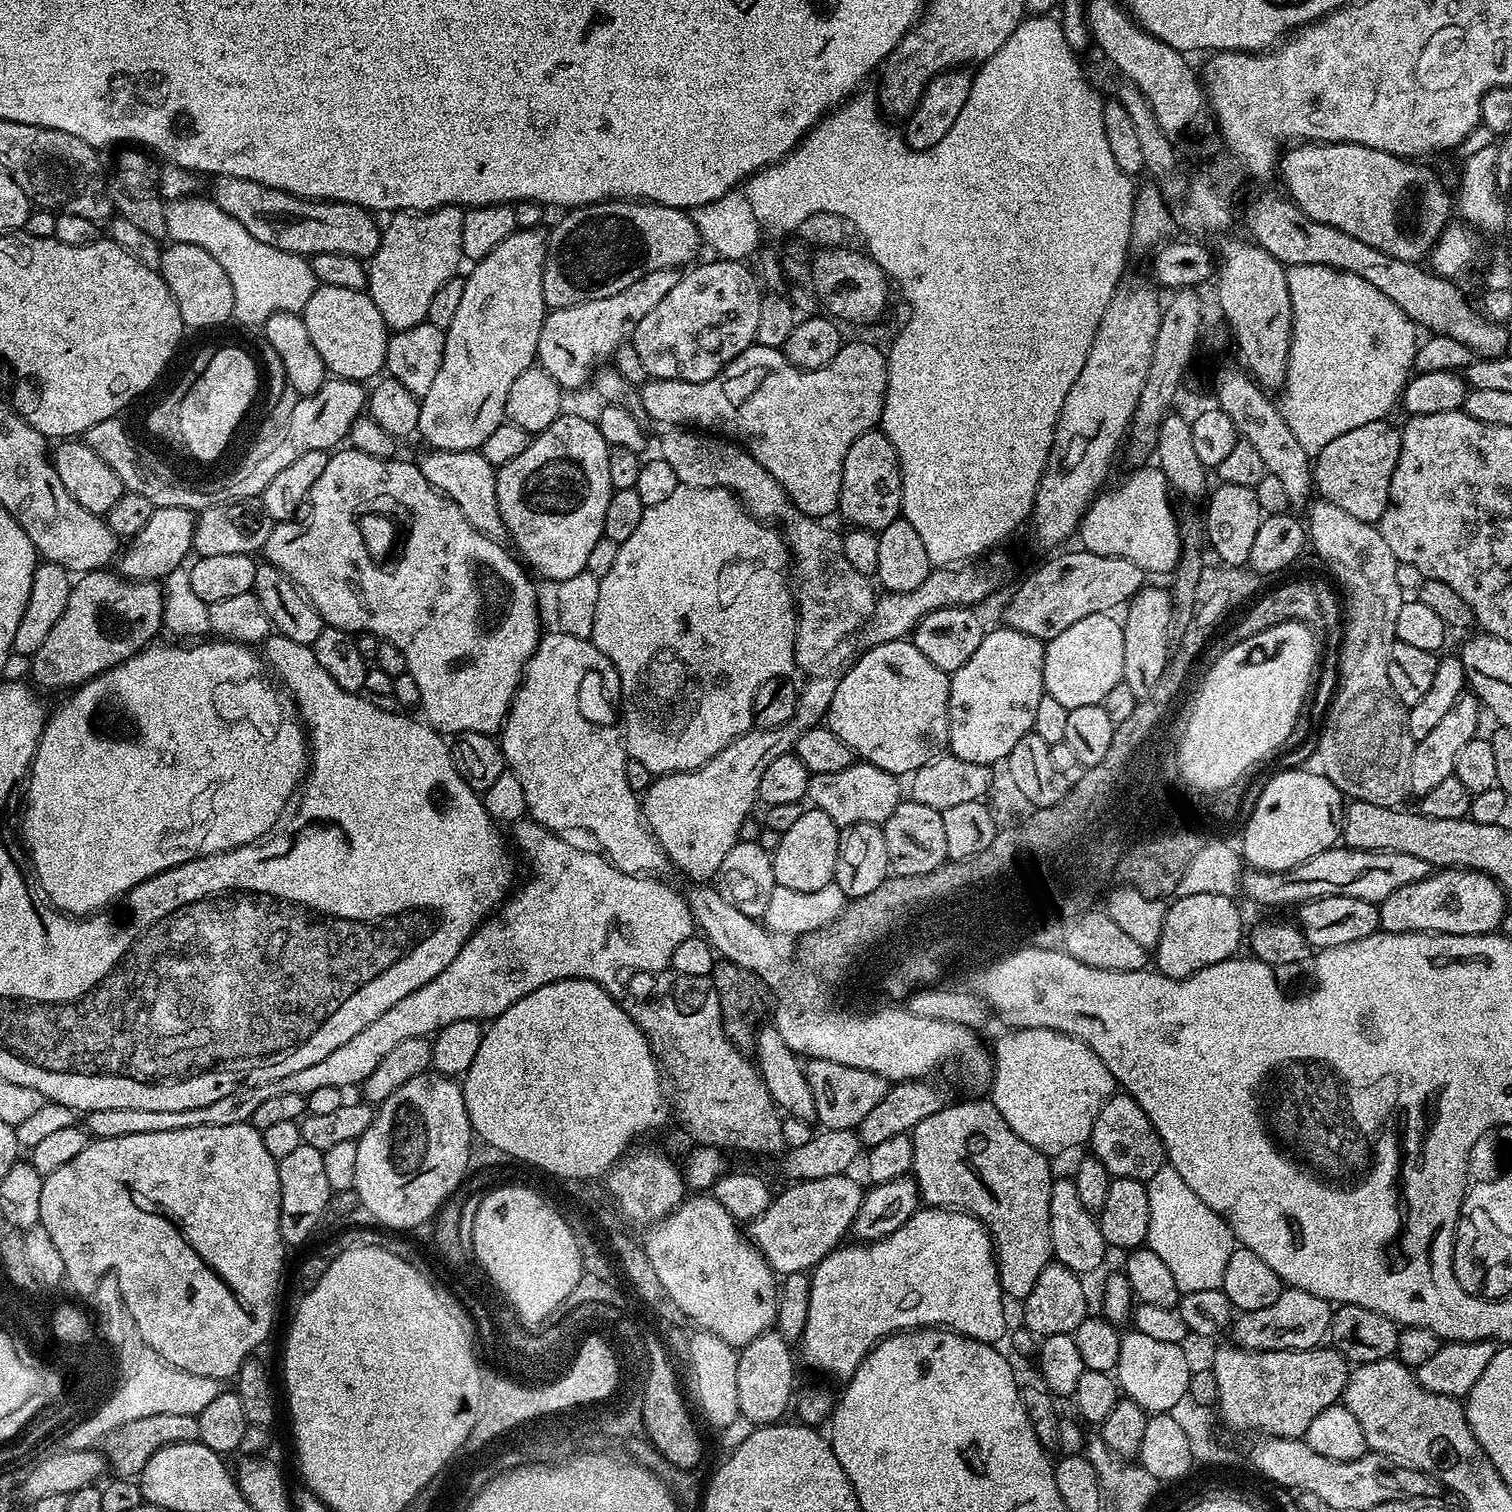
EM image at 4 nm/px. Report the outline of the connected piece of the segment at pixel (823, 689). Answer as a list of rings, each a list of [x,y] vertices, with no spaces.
[[[816,676],[808,685],[800,688],[800,701],[796,707],[794,718],[777,728],[761,728],[749,730],[740,736],[726,750],[722,750],[710,762],[693,772],[671,772],[665,776],[657,776],[652,781],[647,792],[642,796],[642,811],[648,829],[656,836],[656,841],[662,850],[672,860],[673,869],[685,872],[692,882],[708,882],[711,876],[715,877],[721,871],[726,856],[731,848],[741,839],[740,831],[752,812],[752,807],[757,807],[760,795],[762,774],[766,774],[766,766],[774,762],[774,758],[791,753],[796,747],[796,739],[807,728],[815,728],[828,715],[828,703],[834,698],[837,677]]]

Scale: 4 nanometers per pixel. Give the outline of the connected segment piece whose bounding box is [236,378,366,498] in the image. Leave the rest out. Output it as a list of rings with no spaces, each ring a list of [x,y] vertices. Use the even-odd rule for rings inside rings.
[[[339,378],[325,379],[324,385],[318,390],[314,390],[314,394],[300,397],[294,407],[294,414],[290,417],[286,438],[279,447],[276,447],[275,451],[271,452],[271,455],[268,455],[267,459],[261,460],[252,471],[252,475],[248,476],[247,483],[240,484],[240,488],[236,488],[236,492],[249,492],[252,498],[263,497],[266,486],[270,486],[270,481],[281,470],[286,470],[286,466],[290,466],[290,462],[302,458],[302,454],[310,454],[310,450],[328,452],[335,449],[347,437],[352,423],[360,419],[365,408],[366,388],[363,383]]]

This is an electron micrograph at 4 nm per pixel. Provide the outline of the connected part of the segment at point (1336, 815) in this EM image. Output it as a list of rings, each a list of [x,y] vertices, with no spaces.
[[[1304,766],[1285,768],[1265,782],[1264,789],[1244,824],[1244,841],[1239,841],[1238,844],[1243,863],[1249,869],[1258,872],[1285,872],[1314,858],[1314,854],[1322,854],[1328,848],[1337,847],[1344,831],[1346,797],[1338,790],[1338,786],[1334,786],[1334,782],[1321,776],[1319,771],[1307,772],[1308,770]]]

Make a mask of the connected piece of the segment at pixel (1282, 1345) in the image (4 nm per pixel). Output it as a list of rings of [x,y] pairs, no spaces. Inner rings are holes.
[[[1285,1287],[1270,1306],[1263,1310],[1239,1313],[1233,1319],[1230,1325],[1231,1343],[1251,1352],[1297,1352],[1319,1348],[1331,1333],[1333,1311],[1333,1305],[1326,1298],[1318,1298],[1318,1294],[1306,1294],[1306,1290]]]

